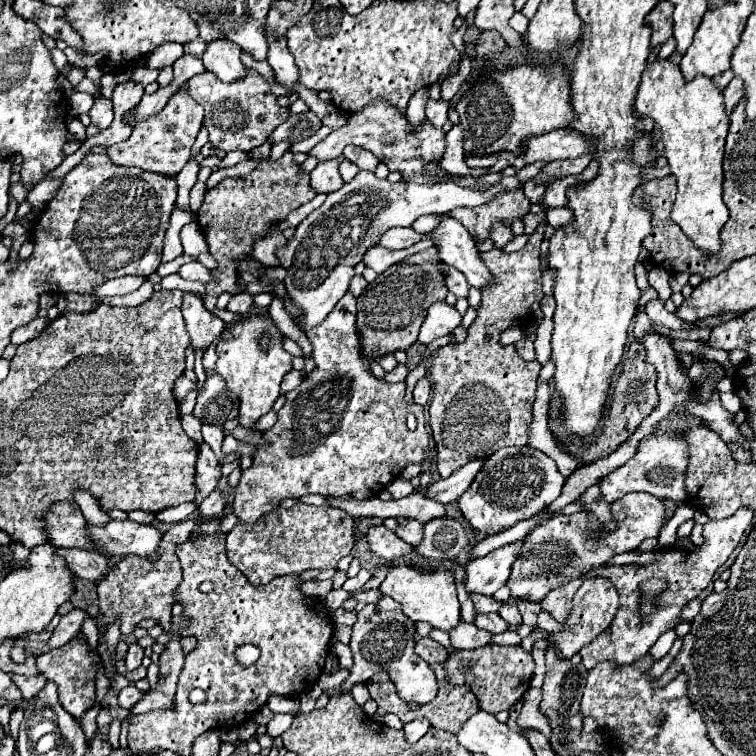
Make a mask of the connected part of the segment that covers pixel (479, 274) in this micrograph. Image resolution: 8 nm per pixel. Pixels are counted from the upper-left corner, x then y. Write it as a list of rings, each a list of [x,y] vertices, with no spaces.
[[[442,216],[440,224],[432,230],[432,242],[438,248],[440,260],[460,270],[470,286],[482,290],[492,284],[492,274],[488,274],[488,268],[480,260],[474,238],[458,220],[452,216]]]

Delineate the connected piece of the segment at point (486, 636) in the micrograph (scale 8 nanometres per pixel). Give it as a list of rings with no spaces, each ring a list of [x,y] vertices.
[[[460,622],[450,632],[450,644],[454,650],[474,650],[490,644],[490,638],[492,634],[488,630],[480,630],[474,624],[466,624],[466,622]]]

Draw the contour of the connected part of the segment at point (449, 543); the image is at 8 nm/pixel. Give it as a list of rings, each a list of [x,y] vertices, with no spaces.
[[[444,518],[424,524],[424,538],[416,546],[418,554],[434,560],[452,560],[468,544],[464,526],[460,520]]]

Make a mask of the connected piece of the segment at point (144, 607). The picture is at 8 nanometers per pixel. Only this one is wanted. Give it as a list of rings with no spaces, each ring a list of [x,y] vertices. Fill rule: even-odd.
[[[192,518],[174,524],[162,536],[156,560],[146,560],[144,556],[124,556],[118,564],[114,564],[108,570],[108,574],[98,582],[98,598],[100,598],[100,614],[102,614],[100,622],[110,626],[114,618],[120,618],[122,634],[132,634],[142,620],[152,619],[156,620],[156,624],[166,634],[170,632],[170,624],[172,624],[170,608],[174,604],[174,590],[182,578],[182,568],[174,550],[190,536],[194,526],[196,522]]]

